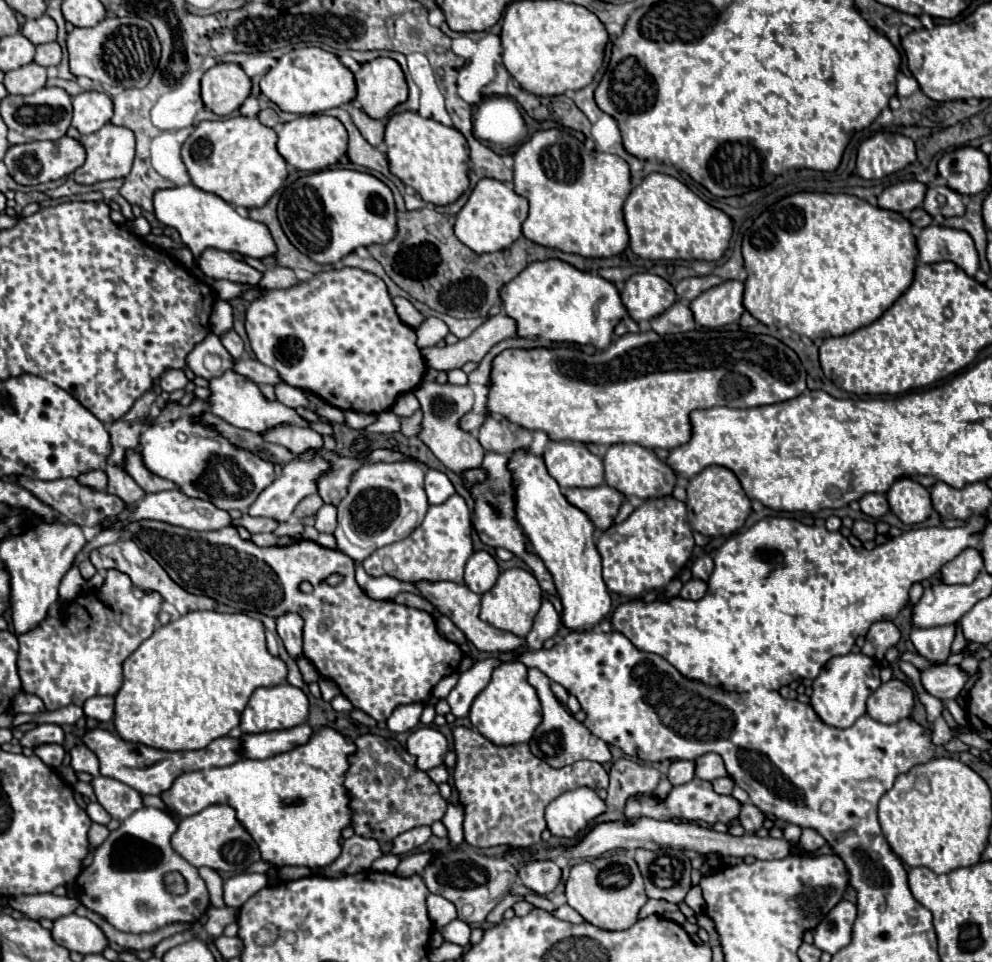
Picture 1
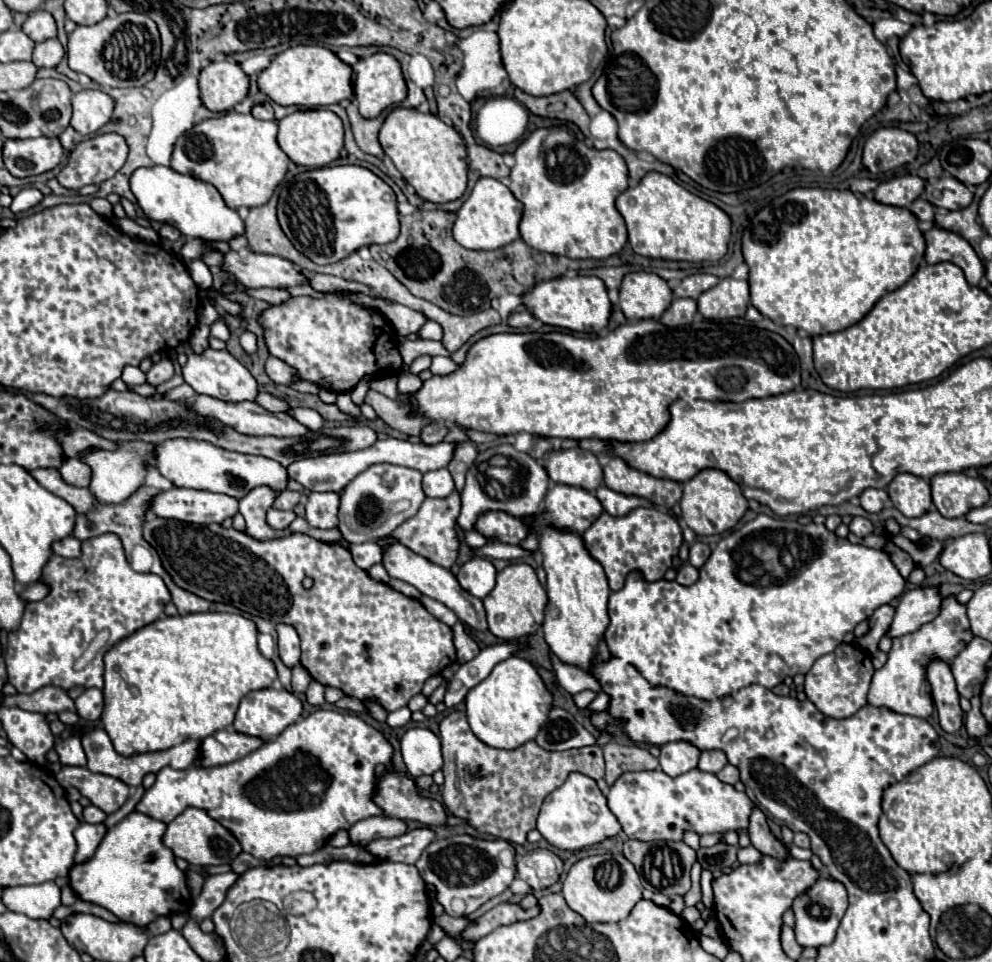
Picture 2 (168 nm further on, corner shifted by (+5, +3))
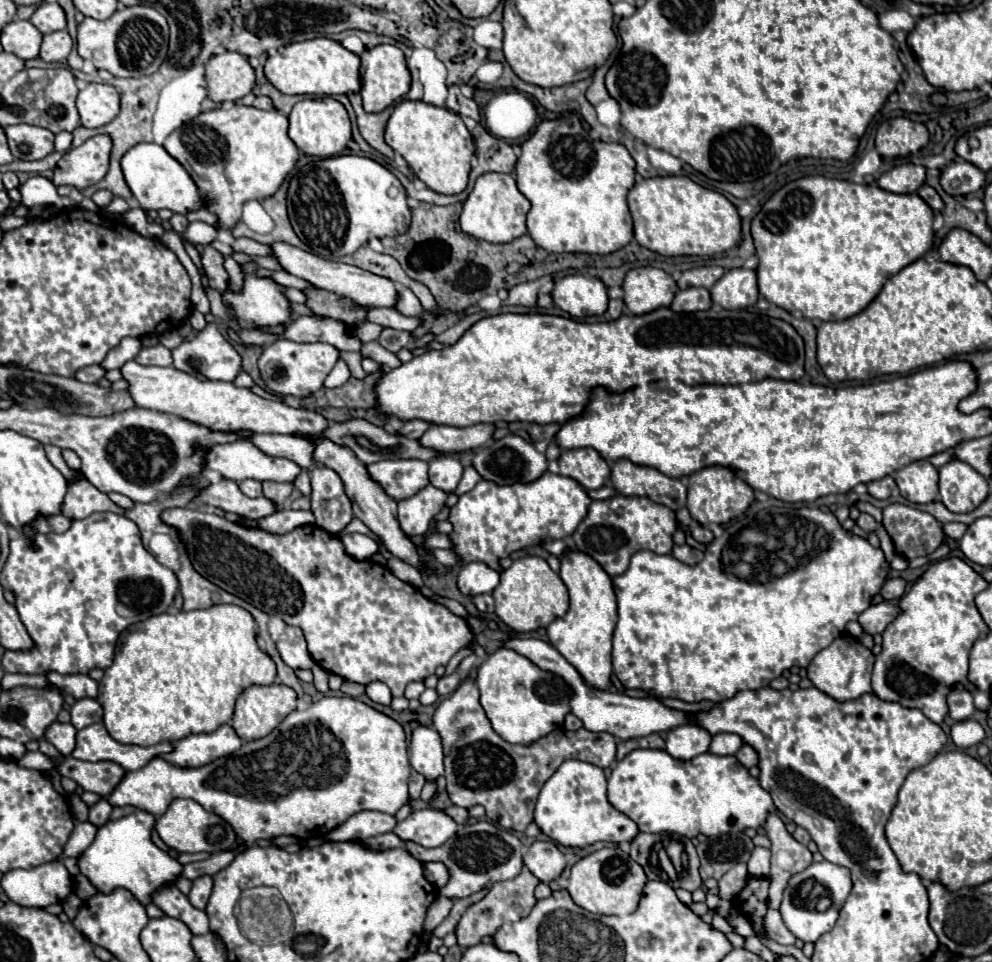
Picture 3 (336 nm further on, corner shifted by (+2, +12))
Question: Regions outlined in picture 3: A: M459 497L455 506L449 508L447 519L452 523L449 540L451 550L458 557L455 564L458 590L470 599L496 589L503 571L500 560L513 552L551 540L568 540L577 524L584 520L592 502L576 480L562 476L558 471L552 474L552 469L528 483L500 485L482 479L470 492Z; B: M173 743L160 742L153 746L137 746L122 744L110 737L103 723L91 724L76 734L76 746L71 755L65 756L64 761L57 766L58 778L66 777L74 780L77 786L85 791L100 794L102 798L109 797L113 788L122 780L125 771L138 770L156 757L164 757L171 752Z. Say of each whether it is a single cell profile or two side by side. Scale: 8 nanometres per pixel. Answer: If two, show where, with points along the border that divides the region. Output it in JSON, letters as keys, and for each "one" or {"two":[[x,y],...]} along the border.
{"A":{"two":[[457,570],[471,561],[480,561],[499,573]]},"B":{"two":[[71,754],[73,757],[87,761],[115,761],[124,771]]}}

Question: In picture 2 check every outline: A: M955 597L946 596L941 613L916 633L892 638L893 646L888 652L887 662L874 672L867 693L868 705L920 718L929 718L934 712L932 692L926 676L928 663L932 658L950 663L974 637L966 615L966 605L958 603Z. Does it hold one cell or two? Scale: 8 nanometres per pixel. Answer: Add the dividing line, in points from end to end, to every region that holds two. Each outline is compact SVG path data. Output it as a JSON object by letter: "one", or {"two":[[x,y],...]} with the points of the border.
{"A":"one"}

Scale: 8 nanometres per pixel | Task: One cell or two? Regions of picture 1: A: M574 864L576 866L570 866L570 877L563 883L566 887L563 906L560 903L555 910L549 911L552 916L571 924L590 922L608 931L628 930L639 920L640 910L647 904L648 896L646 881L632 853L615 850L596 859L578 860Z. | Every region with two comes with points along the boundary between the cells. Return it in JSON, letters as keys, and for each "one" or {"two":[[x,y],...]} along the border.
{"A":{"two":[[564,901],[574,910],[583,920]]}}

